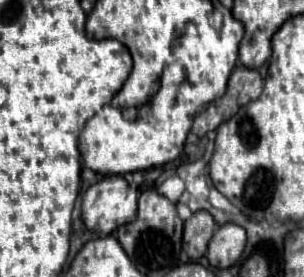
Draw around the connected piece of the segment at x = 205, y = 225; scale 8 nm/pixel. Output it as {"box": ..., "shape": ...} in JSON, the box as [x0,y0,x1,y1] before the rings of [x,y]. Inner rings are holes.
{"box":[184,211,216,259],"shape":[[[198,211],[184,223],[184,251],[190,259],[206,255],[208,243],[214,235],[214,225],[216,223],[208,211]]]}

